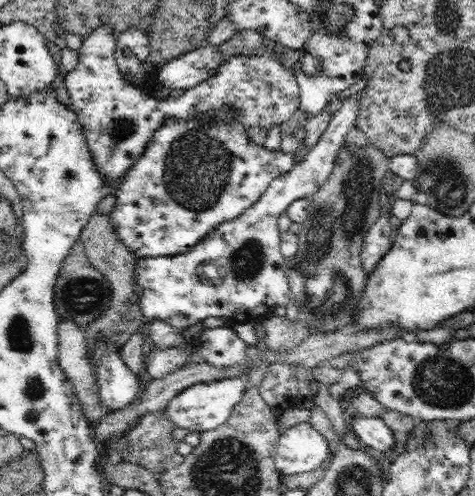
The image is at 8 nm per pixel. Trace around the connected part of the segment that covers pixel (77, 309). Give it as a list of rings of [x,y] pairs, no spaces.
[[[78,240],[72,245],[70,254],[62,263],[54,291],[56,313],[59,319],[76,321],[78,327],[85,330],[92,322],[98,321],[100,316],[110,308],[113,289],[108,279],[92,266],[82,241]]]

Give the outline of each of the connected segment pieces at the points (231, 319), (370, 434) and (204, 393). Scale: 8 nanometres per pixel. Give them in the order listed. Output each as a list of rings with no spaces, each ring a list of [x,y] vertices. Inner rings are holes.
[[[359,94],[350,96],[333,113],[320,140],[304,160],[277,176],[258,202],[240,216],[224,221],[187,253],[137,259],[135,282],[142,286],[139,306],[147,323],[164,320],[183,332],[208,317],[222,317],[231,324],[261,323],[277,307],[288,307],[292,293],[286,274],[286,258],[280,248],[278,218],[292,202],[318,190],[332,174],[348,131],[355,126]]]
[[[351,416],[348,427],[355,432],[363,446],[369,446],[380,452],[386,452],[395,446],[395,434],[382,418],[373,416]]]
[[[246,374],[235,378],[224,378],[210,382],[199,382],[185,388],[168,402],[164,413],[177,428],[188,429],[190,433],[201,433],[206,430],[213,430],[224,424],[232,414],[232,408],[239,402],[244,390],[249,386],[249,379]]]

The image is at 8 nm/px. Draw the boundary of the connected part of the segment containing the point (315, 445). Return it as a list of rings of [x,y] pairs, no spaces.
[[[301,422],[281,434],[275,452],[275,467],[285,474],[316,470],[330,456],[328,442],[310,422]]]

